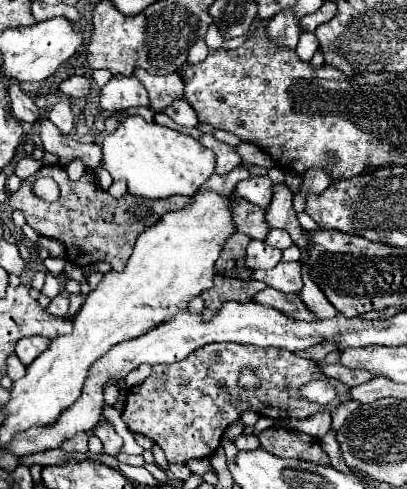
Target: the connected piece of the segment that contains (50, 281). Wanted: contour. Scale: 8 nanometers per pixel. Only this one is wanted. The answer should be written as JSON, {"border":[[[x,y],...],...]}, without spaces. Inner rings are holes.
{"border":[[[48,272],[48,276],[46,276],[46,282],[44,282],[42,292],[44,292],[48,298],[54,298],[54,296],[60,294],[60,282],[58,282],[58,278],[52,276],[50,272]]]}

